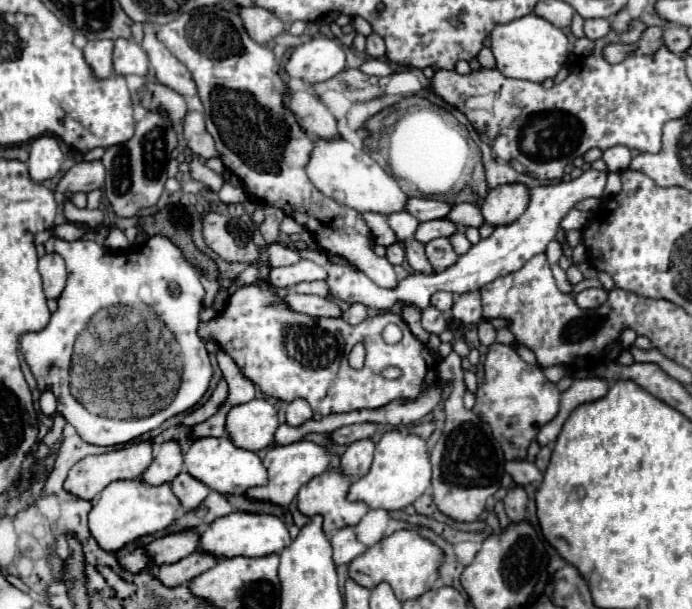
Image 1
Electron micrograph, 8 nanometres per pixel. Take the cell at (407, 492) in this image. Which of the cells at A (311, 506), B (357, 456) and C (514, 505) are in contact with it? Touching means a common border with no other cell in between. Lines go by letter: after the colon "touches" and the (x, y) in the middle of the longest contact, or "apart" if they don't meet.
A: touches (355, 500)
B: touches (371, 463)
C: apart

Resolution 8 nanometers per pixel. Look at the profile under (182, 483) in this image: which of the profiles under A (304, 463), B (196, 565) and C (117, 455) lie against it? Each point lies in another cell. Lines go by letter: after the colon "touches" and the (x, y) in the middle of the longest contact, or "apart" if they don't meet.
A: apart
B: apart
C: apart

